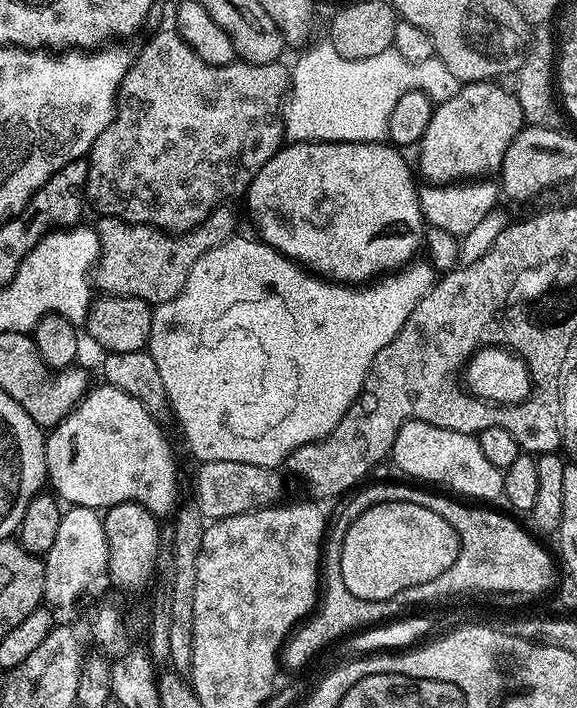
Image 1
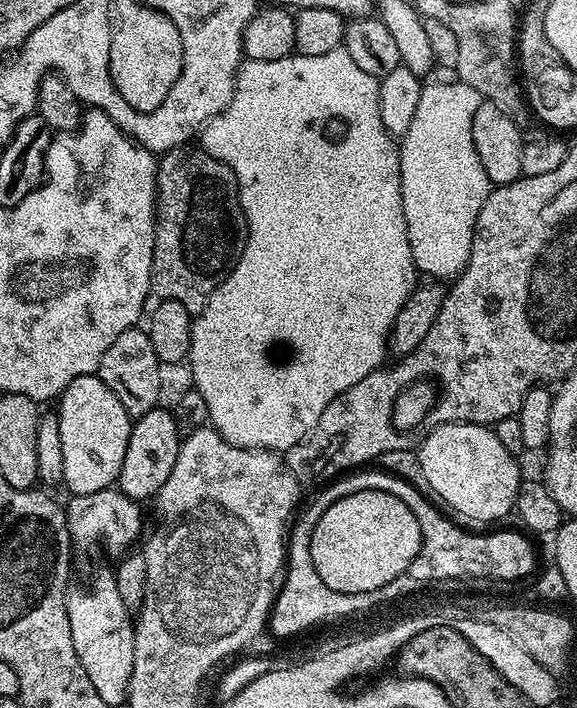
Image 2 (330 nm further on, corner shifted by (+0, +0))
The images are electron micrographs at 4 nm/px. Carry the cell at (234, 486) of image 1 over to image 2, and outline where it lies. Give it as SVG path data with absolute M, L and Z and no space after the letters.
M115 487L103 488L85 496L72 496L69 501L69 504L66 504L66 515L73 549L80 551L81 548L82 551L88 552L95 544L104 544L105 550L113 558L119 558L135 545L132 543L136 539L141 539L145 531L144 516L140 513L141 505Z

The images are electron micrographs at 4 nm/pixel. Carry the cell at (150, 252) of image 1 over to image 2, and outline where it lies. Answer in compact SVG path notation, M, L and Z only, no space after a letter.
M181 146L179 148L171 148L169 152L163 153L159 157L156 169L156 233L154 234L154 258L152 259L152 292L155 295L158 294L157 297L160 300L182 302L182 306L186 306L186 310L193 314L202 311L210 298L210 294L214 294L214 290L218 285L234 270L238 258L242 258L247 241L248 223L242 210L238 182L230 170L230 166L218 162L218 158L206 154L204 149L199 146Z

